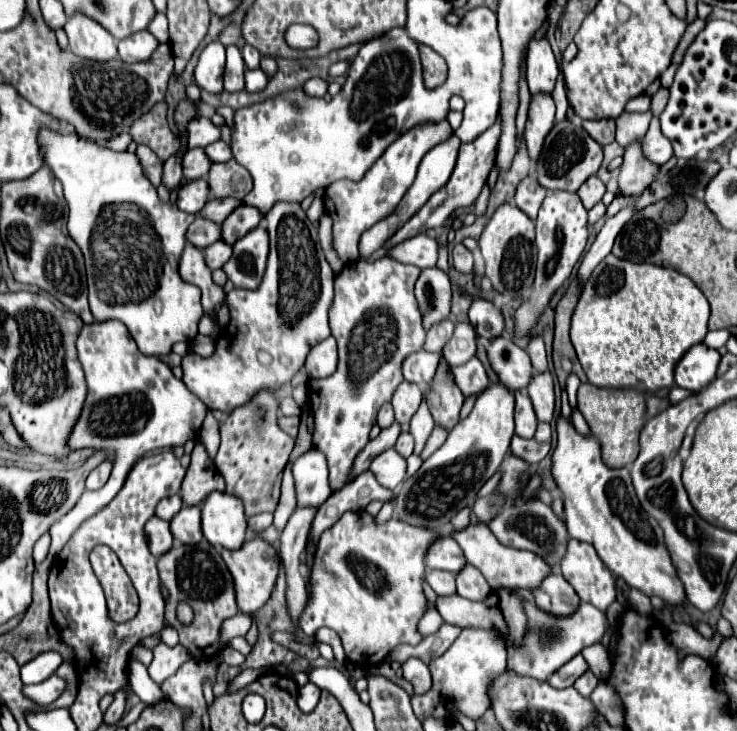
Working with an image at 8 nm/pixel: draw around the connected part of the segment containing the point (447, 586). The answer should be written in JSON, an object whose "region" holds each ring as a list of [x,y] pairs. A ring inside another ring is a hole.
{"region":[[[431,571],[427,573],[427,583],[433,587],[437,595],[453,595],[455,593],[455,575],[449,571]]]}

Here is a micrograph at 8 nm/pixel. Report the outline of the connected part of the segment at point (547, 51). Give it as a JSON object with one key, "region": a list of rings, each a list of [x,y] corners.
{"region":[[[547,37],[533,39],[527,53],[527,81],[529,91],[551,93],[557,79],[557,59]]]}

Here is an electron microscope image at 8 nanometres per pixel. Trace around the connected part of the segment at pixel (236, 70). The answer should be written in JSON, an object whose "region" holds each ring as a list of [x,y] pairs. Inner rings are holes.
{"region":[[[229,45],[227,47],[227,65],[225,65],[225,73],[223,73],[225,91],[243,91],[245,89],[243,73],[245,73],[245,63],[243,63],[241,51],[237,45]]]}

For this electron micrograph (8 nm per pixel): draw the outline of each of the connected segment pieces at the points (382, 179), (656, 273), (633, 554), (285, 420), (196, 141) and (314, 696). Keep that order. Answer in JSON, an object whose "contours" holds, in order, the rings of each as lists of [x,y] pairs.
{"contours":[[[[447,121],[437,125],[427,123],[425,127],[413,127],[411,131],[403,133],[391,147],[387,147],[387,151],[375,161],[375,165],[365,173],[361,181],[337,181],[329,189],[325,189],[325,211],[333,221],[333,245],[345,263],[353,263],[359,259],[361,233],[395,211],[401,197],[415,179],[423,155],[437,143],[445,141],[451,133],[453,131]]],[[[607,255],[575,305],[571,343],[593,385],[659,391],[673,387],[673,369],[689,347],[703,341],[707,319],[709,303],[687,275]]],[[[563,415],[557,417],[557,447],[551,455],[551,475],[563,493],[565,521],[567,521],[569,535],[573,539],[591,543],[595,547],[599,559],[607,565],[607,569],[615,577],[625,581],[631,589],[639,589],[641,593],[645,593],[649,597],[653,597],[653,595],[661,597],[669,607],[685,605],[685,589],[673,567],[669,549],[663,539],[663,531],[661,531],[659,523],[651,515],[647,515],[643,511],[643,507],[639,505],[639,499],[631,485],[629,469],[609,469],[607,465],[603,465],[599,441],[593,435],[585,437],[585,435],[577,433],[573,423],[569,419],[565,419]]],[[[279,415],[279,417],[277,417],[277,423],[279,423],[279,427],[281,427],[285,433],[289,433],[291,437],[297,437],[297,433],[299,433],[299,417]]],[[[195,117],[187,123],[187,149],[207,147],[221,137],[219,127],[205,117]]],[[[307,683],[305,687],[301,687],[299,689],[299,699],[297,699],[299,709],[305,711],[305,713],[311,713],[315,709],[317,701],[319,701],[319,693],[321,693],[321,689],[315,683]]]]}

